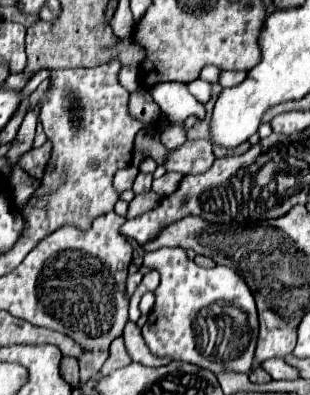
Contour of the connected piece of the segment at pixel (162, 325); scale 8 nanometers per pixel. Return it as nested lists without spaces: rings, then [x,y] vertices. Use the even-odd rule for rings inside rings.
[[[163,247],[152,252],[145,252],[143,265],[151,265],[160,273],[160,286],[156,288],[156,304],[150,312],[148,322],[142,328],[144,340],[150,346],[152,354],[156,356],[170,356],[174,360],[184,360],[202,368],[208,368],[212,372],[218,370],[236,370],[236,372],[248,372],[252,362],[254,362],[254,348],[256,348],[256,338],[258,338],[258,314],[256,314],[256,304],[254,296],[248,288],[248,284],[240,278],[240,274],[228,266],[214,266],[214,268],[200,268],[196,262],[188,260],[186,252],[180,248]],[[212,302],[234,302],[242,312],[246,312],[250,320],[250,330],[252,338],[248,348],[229,361],[219,361],[216,358],[206,358],[200,354],[194,336],[192,336],[192,322],[194,316],[210,306]]]

